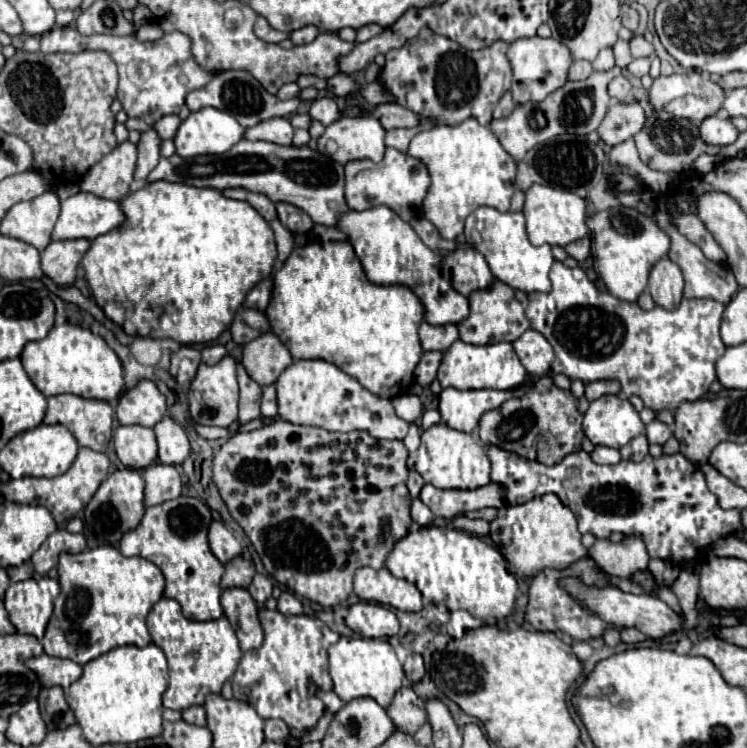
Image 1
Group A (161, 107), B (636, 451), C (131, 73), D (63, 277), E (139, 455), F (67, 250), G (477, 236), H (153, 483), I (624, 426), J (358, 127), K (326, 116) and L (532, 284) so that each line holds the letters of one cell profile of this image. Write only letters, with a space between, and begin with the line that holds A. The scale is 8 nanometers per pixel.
A C
B
D F
E
G L
H
I
J
K

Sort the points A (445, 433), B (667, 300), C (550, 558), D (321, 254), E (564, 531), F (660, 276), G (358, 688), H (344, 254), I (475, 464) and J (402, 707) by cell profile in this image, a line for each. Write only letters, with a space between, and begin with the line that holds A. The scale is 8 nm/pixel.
A I
B F
C E
D H
G
J

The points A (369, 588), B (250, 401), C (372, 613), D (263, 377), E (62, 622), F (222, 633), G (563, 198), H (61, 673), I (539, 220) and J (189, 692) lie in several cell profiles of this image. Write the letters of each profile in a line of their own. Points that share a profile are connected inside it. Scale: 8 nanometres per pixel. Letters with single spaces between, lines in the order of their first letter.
A
B
C
D
E
F J
G I
H

